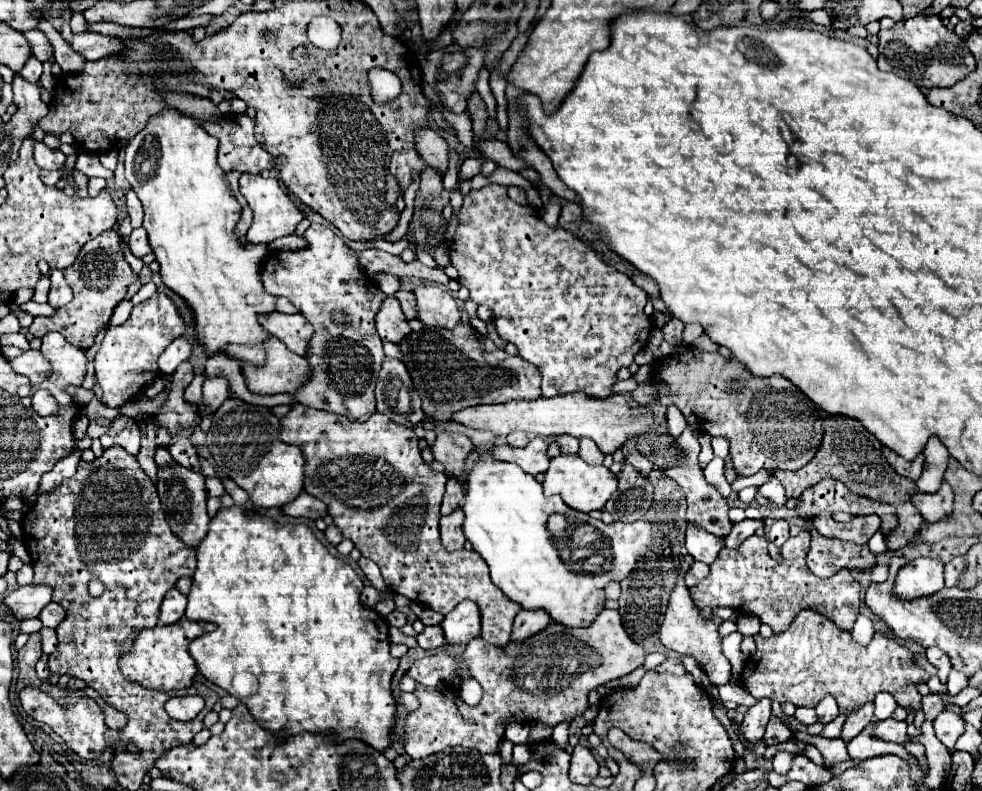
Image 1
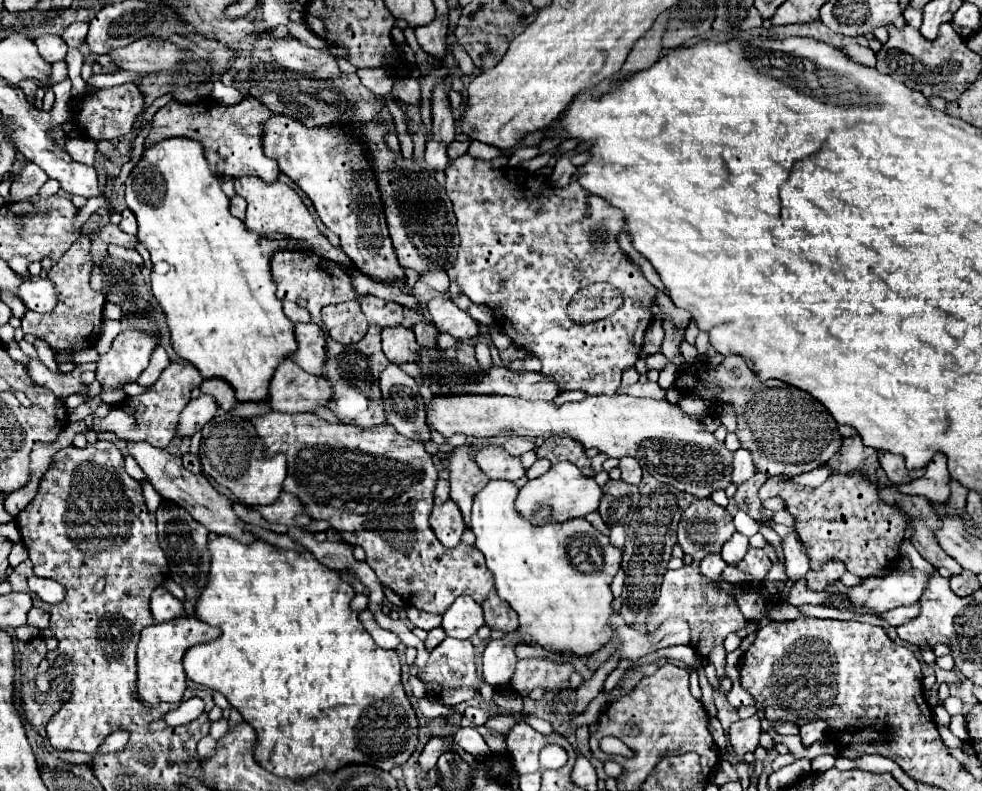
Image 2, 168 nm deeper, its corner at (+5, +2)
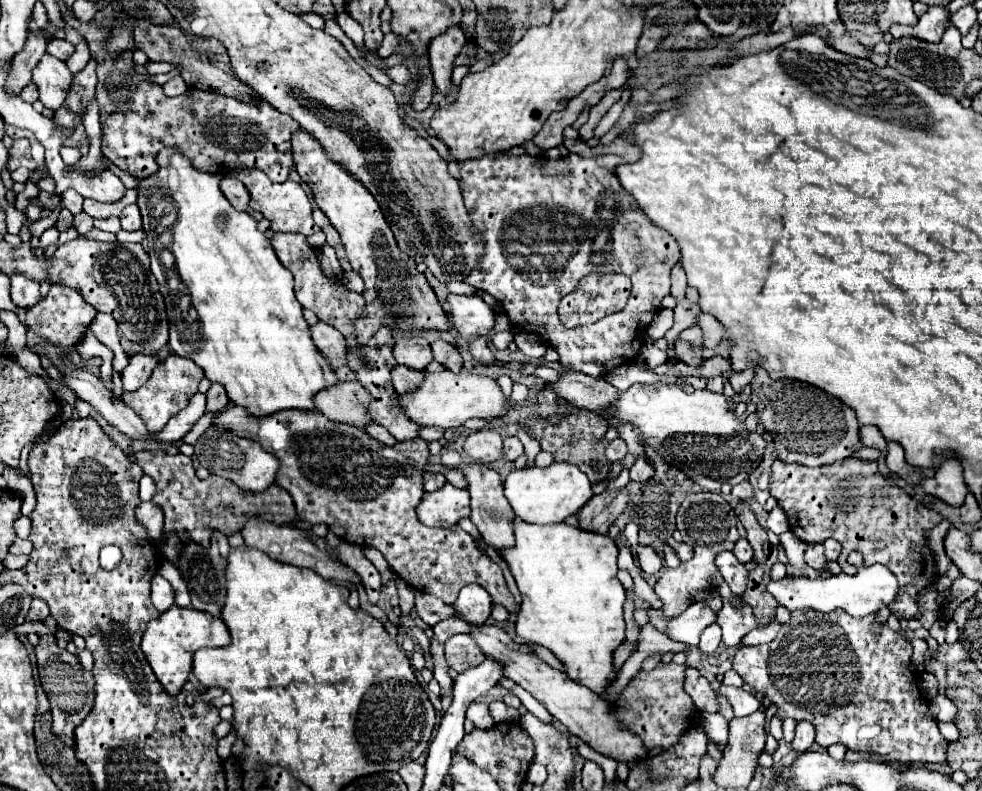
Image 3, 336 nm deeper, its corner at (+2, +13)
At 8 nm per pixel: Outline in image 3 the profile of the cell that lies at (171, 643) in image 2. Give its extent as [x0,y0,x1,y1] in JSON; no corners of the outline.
[142,606,230,696]

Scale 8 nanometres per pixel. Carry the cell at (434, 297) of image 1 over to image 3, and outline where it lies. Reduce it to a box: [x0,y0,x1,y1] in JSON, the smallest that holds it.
[448,296,494,340]

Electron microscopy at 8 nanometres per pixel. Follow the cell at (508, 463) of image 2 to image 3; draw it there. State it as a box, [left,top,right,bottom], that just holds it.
[464,428,502,464]

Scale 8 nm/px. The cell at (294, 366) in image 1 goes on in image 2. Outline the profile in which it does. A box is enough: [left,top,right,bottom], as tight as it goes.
[269,359,331,413]

